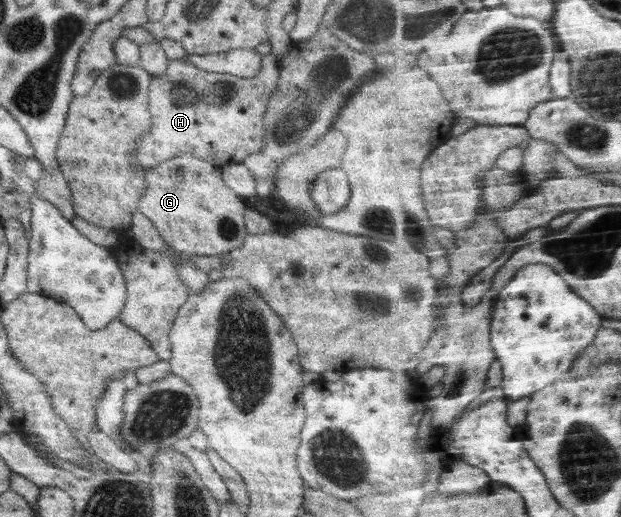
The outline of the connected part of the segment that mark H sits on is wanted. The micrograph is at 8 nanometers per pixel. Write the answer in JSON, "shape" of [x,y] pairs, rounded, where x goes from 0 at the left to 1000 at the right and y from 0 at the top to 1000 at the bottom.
{"shape":[[[432,103],[425,106],[425,132],[409,149],[386,149],[367,141],[332,139],[296,116],[274,116],[261,147],[243,147],[240,164],[240,217],[245,246],[235,263],[222,271],[221,309],[232,327],[248,325],[287,302],[308,300],[354,327],[370,315],[393,315],[406,298],[425,286],[427,238],[424,236],[430,203],[446,178],[449,151],[448,112]]]}

